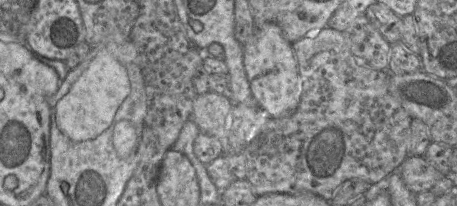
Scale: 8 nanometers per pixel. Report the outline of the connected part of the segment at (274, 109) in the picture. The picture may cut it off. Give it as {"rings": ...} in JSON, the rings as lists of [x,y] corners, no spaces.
{"rings":[[[272,22],[258,26],[243,47],[245,71],[256,105],[272,118],[292,113],[299,105],[302,85],[293,46],[281,28]]]}

